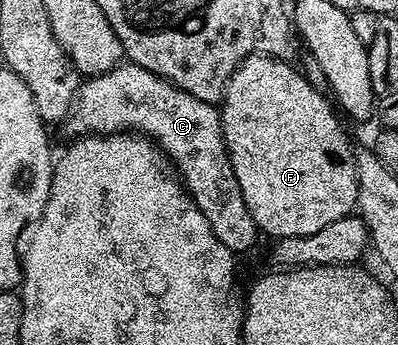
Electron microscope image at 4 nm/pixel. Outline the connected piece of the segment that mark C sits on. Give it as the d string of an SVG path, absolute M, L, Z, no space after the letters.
M122 60L105 72L87 77L78 86L69 122L76 132L75 135L78 136L118 136L123 132L137 132L139 135L147 134L148 137L155 138L162 145L163 152L174 161L179 174L177 177L185 193L195 208L208 220L220 244L234 251L235 255L242 256L242 253L252 249L254 241L260 238L259 228L248 212L248 204L244 204L244 196L232 172L230 157L222 139L222 120L219 111L211 103L175 84L169 77L155 73L144 66L137 66L135 62Z

